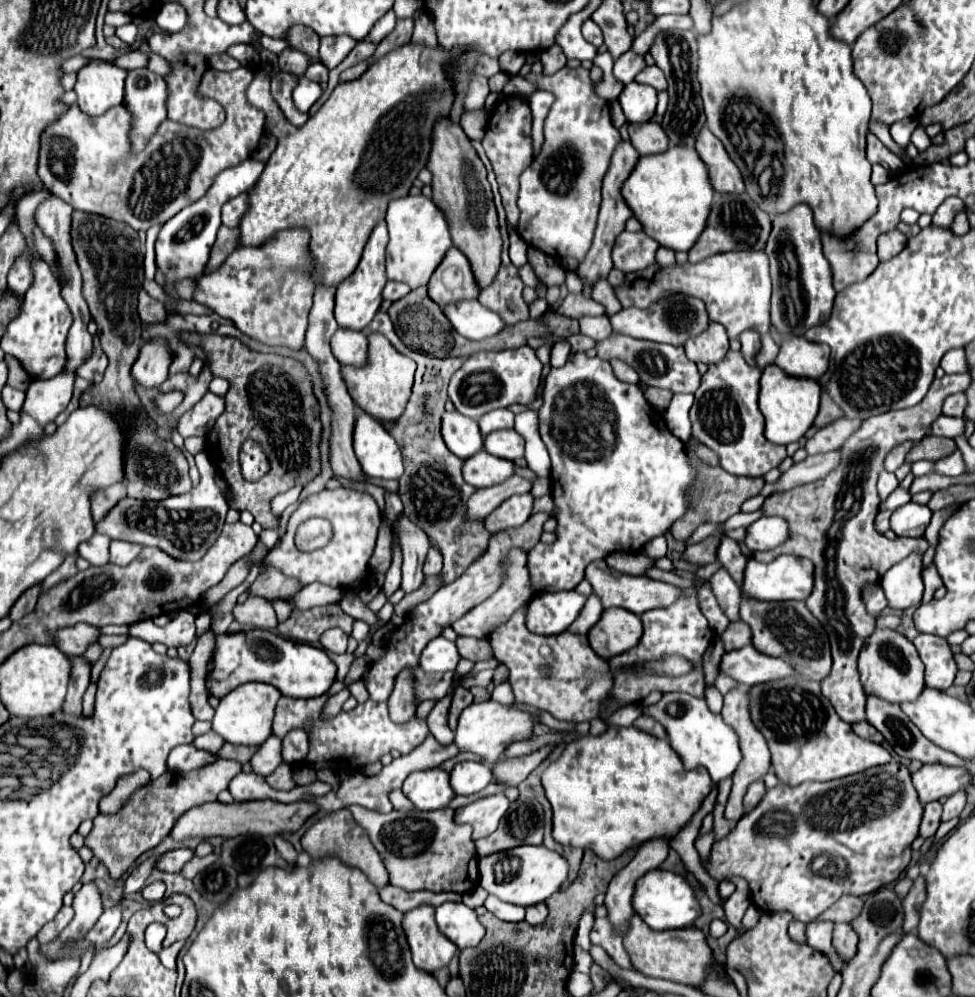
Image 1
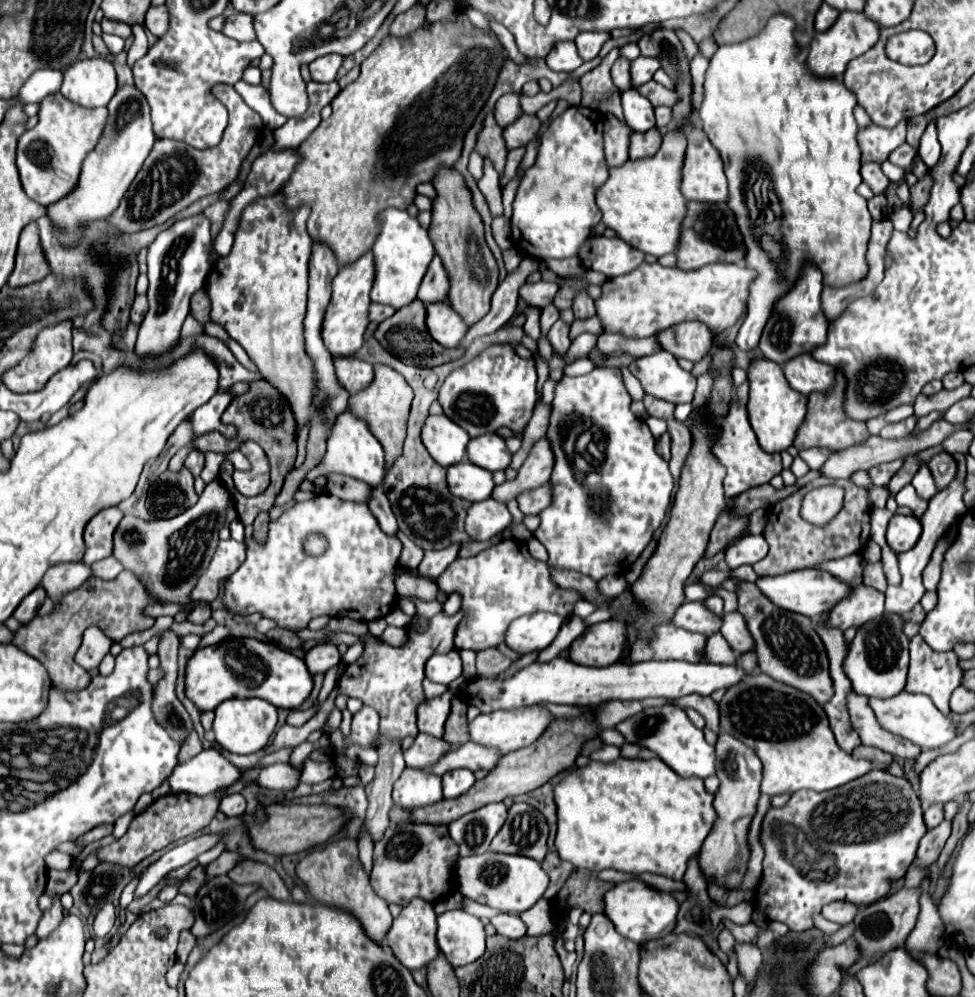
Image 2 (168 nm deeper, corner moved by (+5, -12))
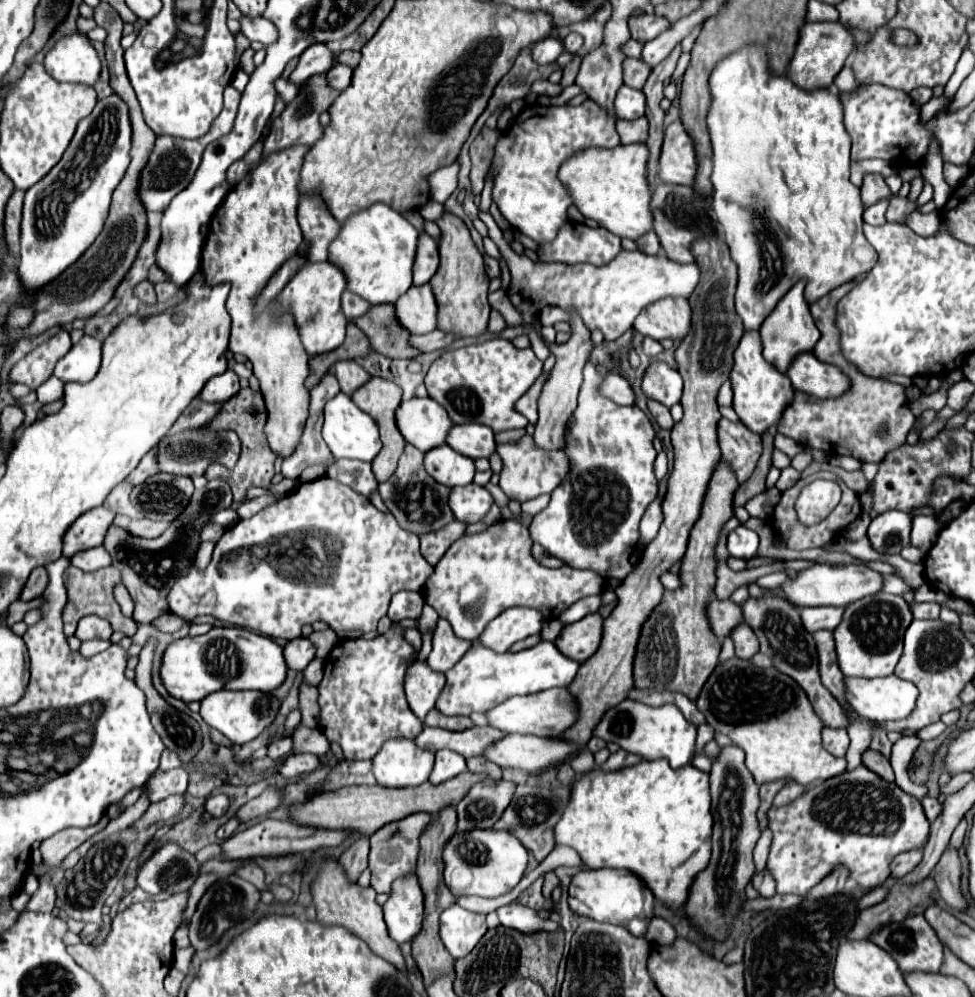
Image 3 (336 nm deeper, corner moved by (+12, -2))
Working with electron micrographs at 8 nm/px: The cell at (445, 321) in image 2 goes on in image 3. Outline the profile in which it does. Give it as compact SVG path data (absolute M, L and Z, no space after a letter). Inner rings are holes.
M413 285L395 303L397 321L413 335L431 333L437 329L437 303L431 293L431 285Z

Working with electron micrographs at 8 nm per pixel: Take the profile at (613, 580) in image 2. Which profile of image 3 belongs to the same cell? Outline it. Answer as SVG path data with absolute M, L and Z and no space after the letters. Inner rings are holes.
M497 521L481 533L465 535L455 541L445 557L435 565L435 573L423 587L425 601L445 617L455 635L461 639L477 639L487 623L501 611L521 605L537 609L547 621L557 619L567 607L589 595L601 595L605 579L593 571L573 567L549 569L531 557L531 537L527 527L517 521Z

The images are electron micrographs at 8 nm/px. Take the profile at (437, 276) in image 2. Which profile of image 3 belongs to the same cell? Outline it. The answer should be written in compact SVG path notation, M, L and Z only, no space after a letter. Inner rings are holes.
M421 233L417 243L417 257L413 263L413 285L429 283L437 267L439 267L439 243L427 233Z

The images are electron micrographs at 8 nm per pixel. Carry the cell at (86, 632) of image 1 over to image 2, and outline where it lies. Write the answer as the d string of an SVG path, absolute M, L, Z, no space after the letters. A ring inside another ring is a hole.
M88 627L84 631L82 645L74 655L74 661L88 671L96 669L100 665L100 661L104 659L104 655L110 651L110 645L112 645L112 641L98 627Z

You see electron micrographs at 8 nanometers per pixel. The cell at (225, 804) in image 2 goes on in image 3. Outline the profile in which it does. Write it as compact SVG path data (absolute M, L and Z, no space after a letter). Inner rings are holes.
M211 795L207 801L205 801L205 811L211 815L211 817L223 817L225 811L229 807L229 799L225 795Z

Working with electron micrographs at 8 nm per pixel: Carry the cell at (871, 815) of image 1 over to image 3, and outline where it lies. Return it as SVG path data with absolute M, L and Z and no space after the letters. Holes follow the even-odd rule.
M863 765L811 787L791 805L771 807L769 829L773 831L773 845L767 869L777 881L779 895L807 895L837 865L849 867L857 885L865 889L879 887L889 877L893 857L923 847L929 837L929 821L921 803ZM863 829L897 831L891 835L863 835Z

